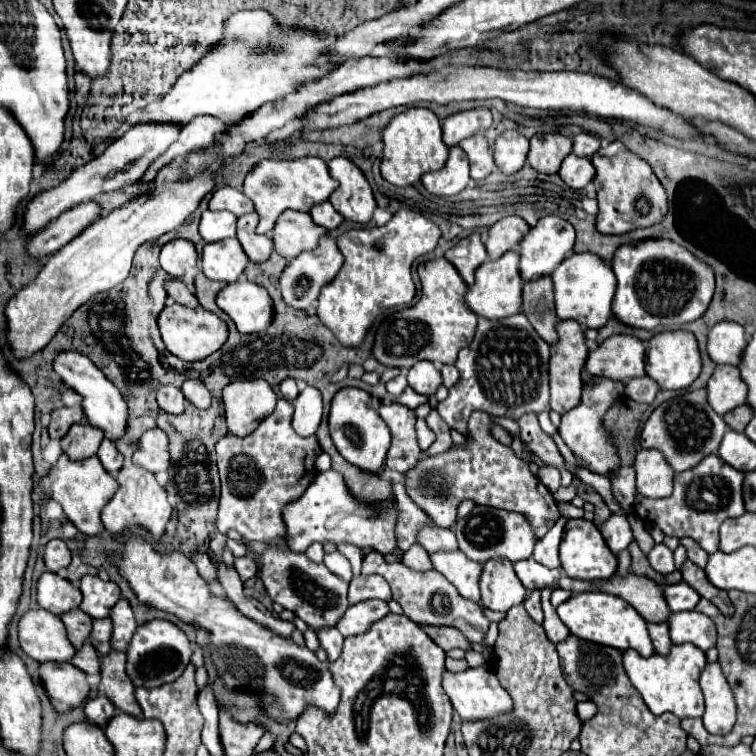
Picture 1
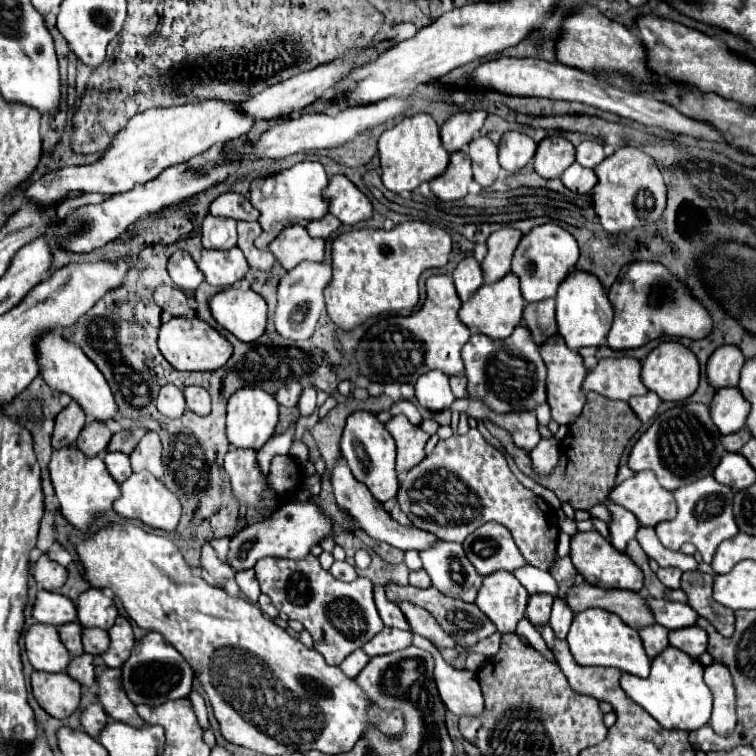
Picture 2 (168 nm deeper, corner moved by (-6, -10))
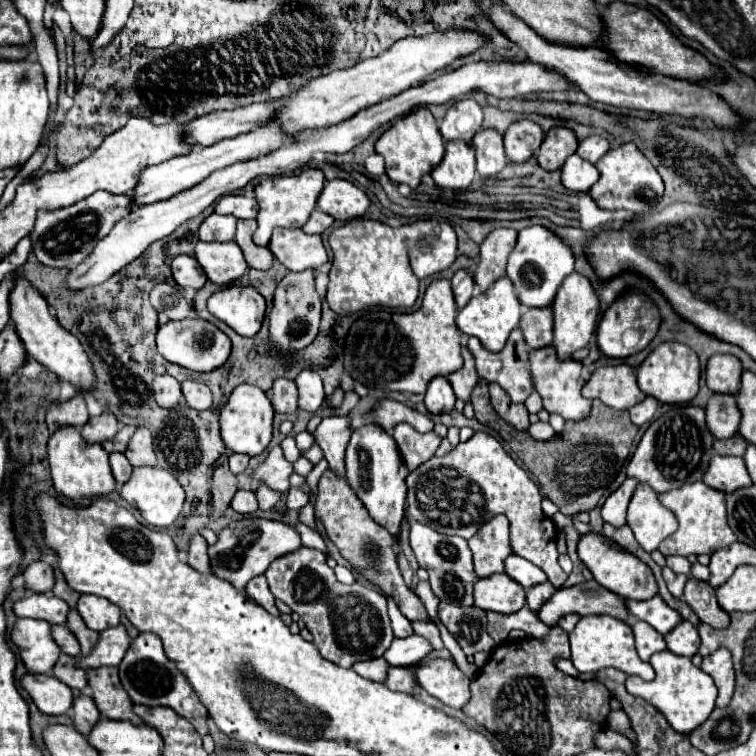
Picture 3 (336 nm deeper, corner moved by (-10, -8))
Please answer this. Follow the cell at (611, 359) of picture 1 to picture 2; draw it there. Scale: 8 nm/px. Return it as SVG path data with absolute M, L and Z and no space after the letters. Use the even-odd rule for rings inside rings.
M631 356L601 358L587 374L583 388L613 400L629 400L647 394L647 388L641 382L641 362Z

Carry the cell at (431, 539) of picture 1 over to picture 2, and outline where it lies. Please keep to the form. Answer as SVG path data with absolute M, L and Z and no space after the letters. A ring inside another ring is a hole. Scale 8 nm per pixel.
M339 458L337 466L333 468L331 482L333 482L333 492L335 492L335 498L337 498L337 504L341 508L345 508L369 536L373 536L377 540L383 540L383 542L387 542L395 548L401 548L401 550L419 550L419 552L427 550L427 548L431 548L439 542L439 538L431 532L425 532L425 530L415 528L415 526L401 526L397 520L393 520L391 514L383 508L383 504L373 498L373 494L367 490L367 486L363 486L363 482L359 482L351 474L351 470L349 470L349 466L343 458Z

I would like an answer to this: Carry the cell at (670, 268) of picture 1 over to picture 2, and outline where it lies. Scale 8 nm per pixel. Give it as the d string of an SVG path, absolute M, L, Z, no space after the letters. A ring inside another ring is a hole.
M637 260L625 264L609 288L609 298L615 304L615 318L611 332L607 334L607 346L615 350L639 348L651 340L669 336L687 336L697 340L709 336L713 330L713 318L705 304L697 300L689 286L661 262Z

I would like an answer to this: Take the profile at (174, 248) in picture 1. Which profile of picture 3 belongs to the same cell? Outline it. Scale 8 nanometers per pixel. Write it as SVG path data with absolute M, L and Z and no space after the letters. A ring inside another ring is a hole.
M177 256L171 264L171 270L173 270L173 280L181 288L199 290L207 282L203 268L199 268L199 262L193 256Z

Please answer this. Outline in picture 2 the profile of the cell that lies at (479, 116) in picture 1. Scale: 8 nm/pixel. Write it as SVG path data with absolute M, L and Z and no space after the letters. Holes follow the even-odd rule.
M473 110L473 112L459 112L453 114L443 126L441 126L441 140L443 148L451 152L463 150L481 130L485 124L487 112L485 110Z

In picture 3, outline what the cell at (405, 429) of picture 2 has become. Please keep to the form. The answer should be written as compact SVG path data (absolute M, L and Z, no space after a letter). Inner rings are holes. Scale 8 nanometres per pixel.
M397 424L393 430L393 438L399 446L399 452L403 456L403 462L409 470L415 470L423 462L435 456L435 450L441 444L441 436L435 432L419 434L409 424Z

